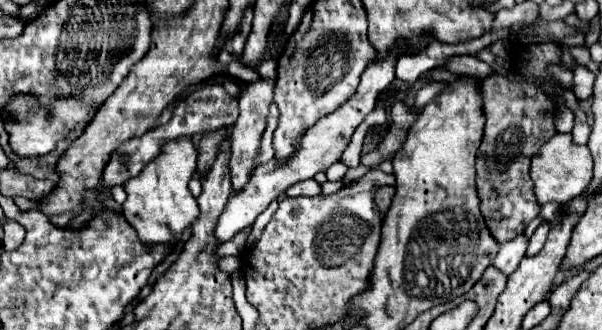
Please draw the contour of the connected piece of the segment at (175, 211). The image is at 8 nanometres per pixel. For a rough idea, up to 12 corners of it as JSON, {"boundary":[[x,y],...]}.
{"boundary":[[167,140],[123,184],[123,216],[147,244],[177,242],[199,208],[195,144]]}

